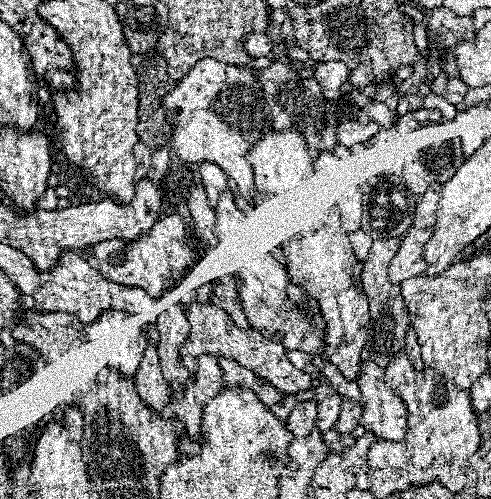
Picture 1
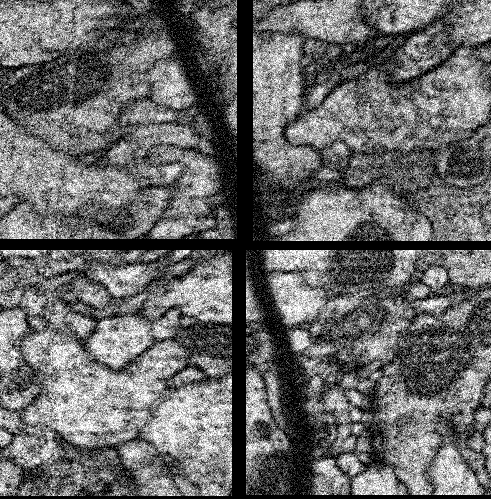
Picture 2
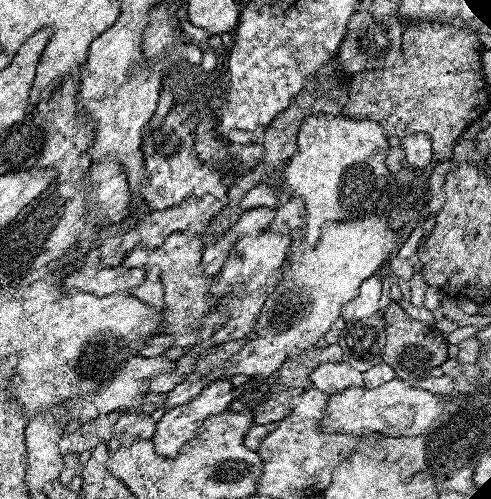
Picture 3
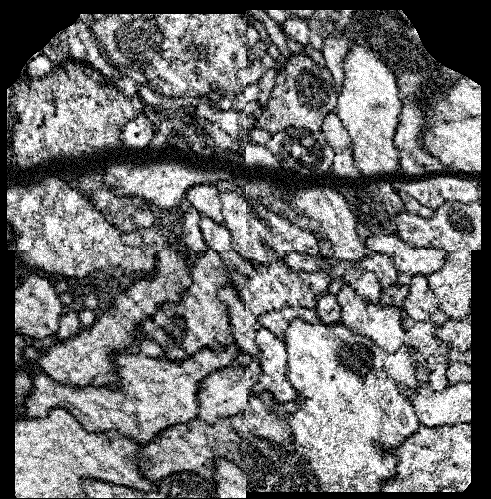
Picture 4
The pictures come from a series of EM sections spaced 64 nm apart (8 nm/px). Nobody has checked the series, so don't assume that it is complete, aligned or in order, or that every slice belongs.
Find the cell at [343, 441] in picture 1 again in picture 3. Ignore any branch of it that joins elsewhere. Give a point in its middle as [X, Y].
[154, 401]

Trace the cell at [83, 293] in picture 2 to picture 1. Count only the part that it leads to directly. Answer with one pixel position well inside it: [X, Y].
[351, 417]

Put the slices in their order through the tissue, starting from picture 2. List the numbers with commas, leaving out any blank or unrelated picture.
2, 1, 4, 3

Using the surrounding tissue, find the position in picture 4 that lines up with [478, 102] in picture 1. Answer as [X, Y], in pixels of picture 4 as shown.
[326, 24]

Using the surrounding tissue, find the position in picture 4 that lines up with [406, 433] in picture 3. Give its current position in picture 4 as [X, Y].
[394, 96]

